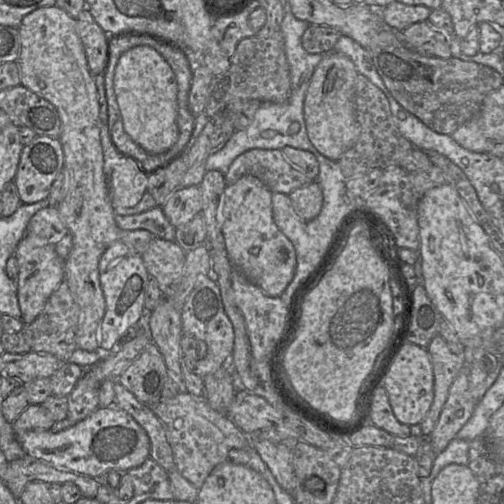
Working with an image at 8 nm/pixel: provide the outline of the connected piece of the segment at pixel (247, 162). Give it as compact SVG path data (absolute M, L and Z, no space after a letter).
M279 149L248 150L236 157L224 173L227 184L244 175L253 175L272 192L287 195L313 181L294 167Z

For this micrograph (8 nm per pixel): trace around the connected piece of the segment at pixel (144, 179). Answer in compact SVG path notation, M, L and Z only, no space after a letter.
M122 158L108 177L113 207L133 207L148 193L148 174L132 158Z

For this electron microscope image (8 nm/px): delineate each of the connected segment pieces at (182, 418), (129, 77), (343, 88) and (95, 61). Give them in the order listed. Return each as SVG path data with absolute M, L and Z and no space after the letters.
M183 392L150 407L166 429L175 468L197 488L203 485L216 466L227 461L231 450L250 444L250 438L225 414L214 410L203 396Z
M136 46L121 54L115 66L112 88L125 132L151 154L163 154L179 139L178 86L171 67L154 49Z
M325 54L310 79L303 105L307 135L323 156L337 161L358 140L360 130L354 113L354 84L358 72L342 54Z
M85 9L76 18L76 33L79 36L93 75L104 74L108 64L108 35Z

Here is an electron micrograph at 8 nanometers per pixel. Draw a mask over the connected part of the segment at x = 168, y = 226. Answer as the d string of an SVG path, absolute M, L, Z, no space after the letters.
M160 207L128 216L116 215L116 224L123 230L146 230L167 241L175 241L176 227L165 216Z

